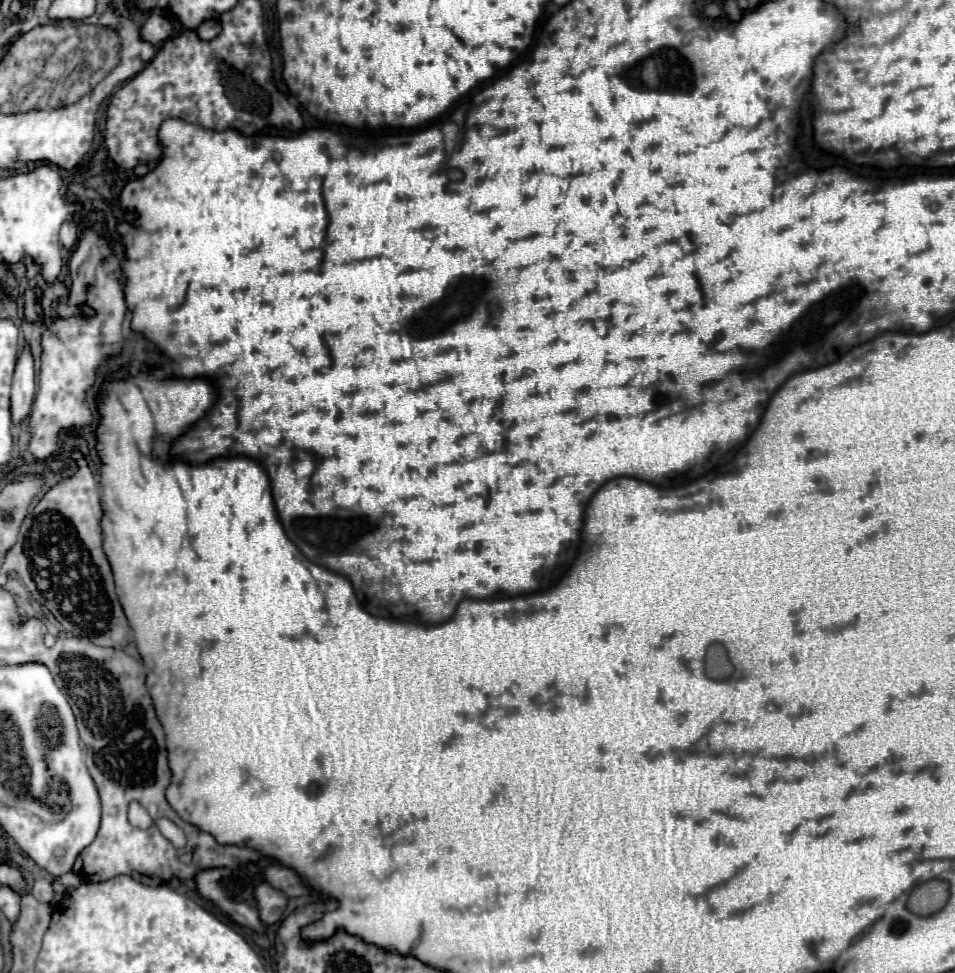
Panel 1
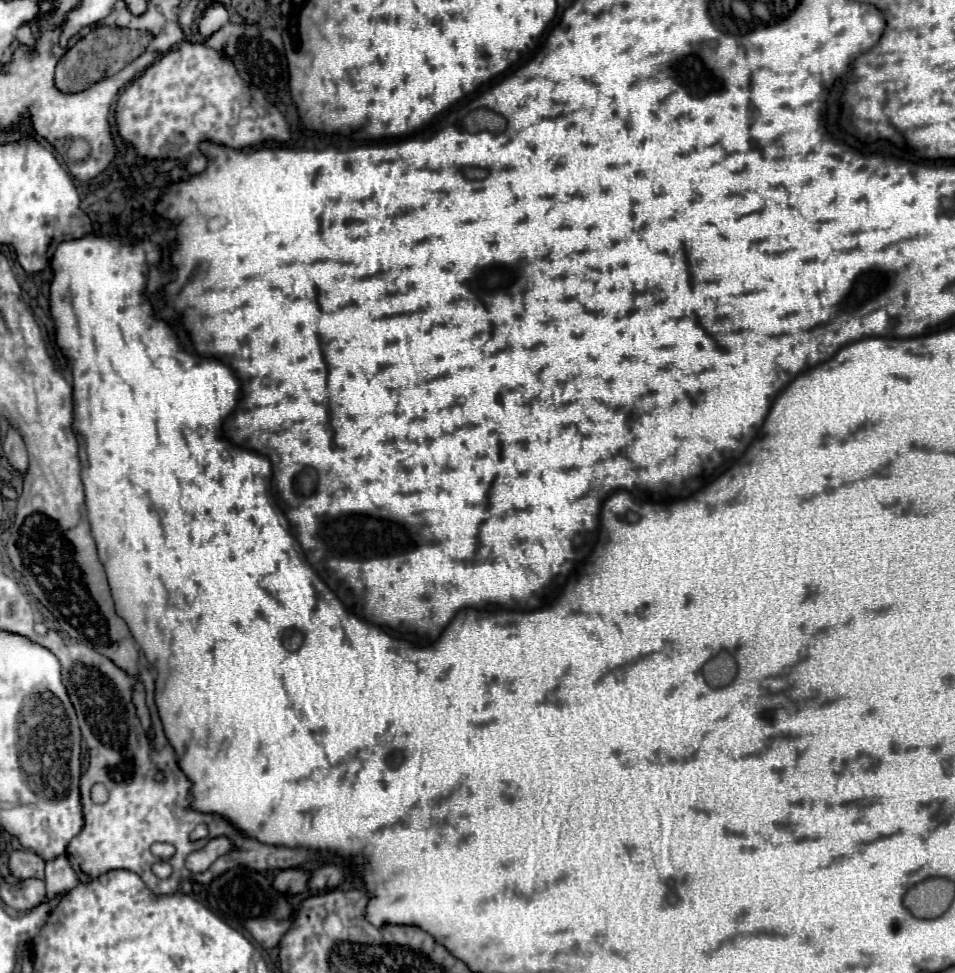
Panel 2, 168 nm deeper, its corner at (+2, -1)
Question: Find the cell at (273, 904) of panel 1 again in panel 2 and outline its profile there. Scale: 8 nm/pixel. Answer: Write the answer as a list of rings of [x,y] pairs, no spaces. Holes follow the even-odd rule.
[[[286,868],[286,870],[278,872],[278,876],[274,880],[274,888],[280,892],[288,892],[288,894],[300,894],[308,888],[310,876],[312,876],[310,870]]]

